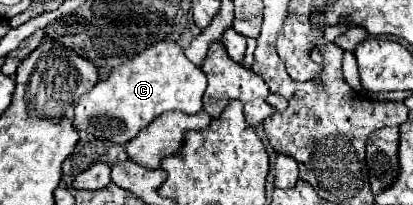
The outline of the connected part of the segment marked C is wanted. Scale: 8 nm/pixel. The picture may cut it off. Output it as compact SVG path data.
M157 42L145 48L141 54L125 60L105 80L99 80L93 90L83 94L75 106L75 128L89 132L99 140L113 140L115 144L127 144L149 122L169 110L181 110L185 114L201 112L201 98L207 88L205 74L187 60L183 48L177 42Z

